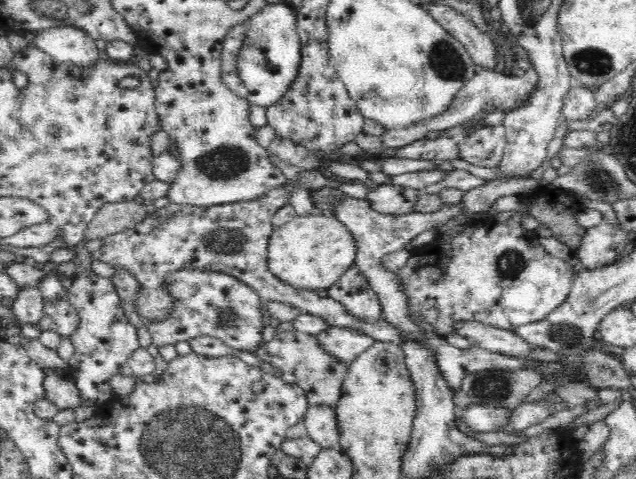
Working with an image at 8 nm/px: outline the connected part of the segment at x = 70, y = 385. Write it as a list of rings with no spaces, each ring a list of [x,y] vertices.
[[[45,370],[44,388],[47,401],[57,406],[58,410],[75,411],[77,407],[85,406],[89,401],[83,399],[78,392],[73,379],[65,377],[65,371],[53,372]]]

